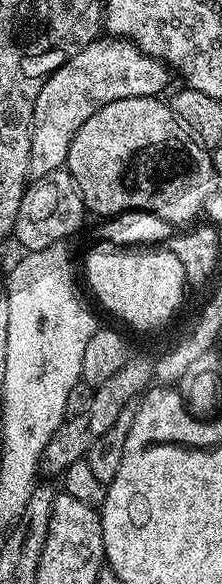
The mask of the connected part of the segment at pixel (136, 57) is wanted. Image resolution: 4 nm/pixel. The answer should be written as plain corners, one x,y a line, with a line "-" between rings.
97,38
90,46
74,54
74,58
50,73
42,90
38,90
30,134
29,177
37,180
64,168
70,154
70,142
78,134
82,122
98,114
102,106
110,106
110,102
122,98
159,97
160,91
168,84
168,76
170,69
164,61
147,56
131,40

